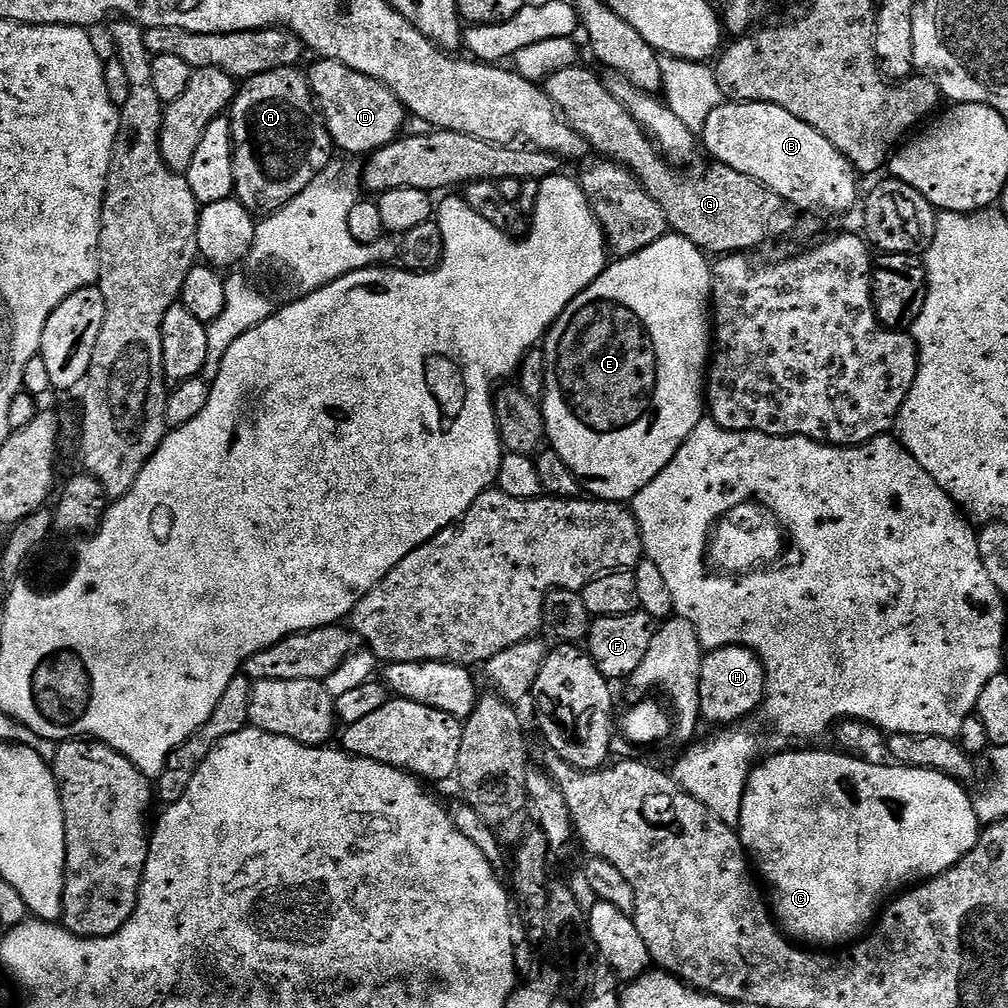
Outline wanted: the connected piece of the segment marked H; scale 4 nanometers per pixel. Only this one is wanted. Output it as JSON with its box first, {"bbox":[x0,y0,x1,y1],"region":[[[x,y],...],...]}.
{"bbox":[698,644,764,726],"region":[[[731,644],[725,648],[711,649],[701,659],[700,681],[698,682],[700,715],[712,724],[732,726],[743,716],[759,709],[764,703],[764,667],[749,648]]]}

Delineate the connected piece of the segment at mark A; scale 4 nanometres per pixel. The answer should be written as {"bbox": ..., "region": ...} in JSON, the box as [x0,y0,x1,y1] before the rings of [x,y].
{"bbox":[230,66,334,217],"region":[[[293,66],[249,76],[237,91],[236,99],[232,101],[230,119],[234,196],[248,212],[256,214],[260,211],[261,217],[270,216],[278,209],[285,208],[331,165],[328,163],[332,160],[334,145],[324,125],[324,119],[320,117],[320,109],[316,107],[316,99],[312,96],[307,75],[303,71],[299,72],[300,70]]]}

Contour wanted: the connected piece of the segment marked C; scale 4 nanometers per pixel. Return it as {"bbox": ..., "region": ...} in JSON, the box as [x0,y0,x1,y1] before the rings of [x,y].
{"bbox":[738,750,982,946],"region":[[[835,750],[836,752],[792,751],[777,751],[769,755],[772,756],[769,760],[761,759],[753,767],[748,776],[748,785],[744,788],[738,831],[745,849],[751,855],[752,852],[756,855],[755,871],[757,873],[760,871],[764,875],[765,882],[772,887],[770,908],[774,913],[774,919],[793,941],[805,940],[808,943],[805,945],[808,946],[836,944],[839,940],[855,941],[879,917],[889,898],[895,897],[897,893],[909,886],[931,880],[934,876],[941,876],[944,872],[951,870],[967,852],[974,850],[982,827],[978,818],[975,817],[973,797],[970,794],[968,796],[967,790],[964,789],[967,787],[961,781],[952,780],[946,774],[929,768],[907,768],[901,764],[871,764],[840,750]]]}

